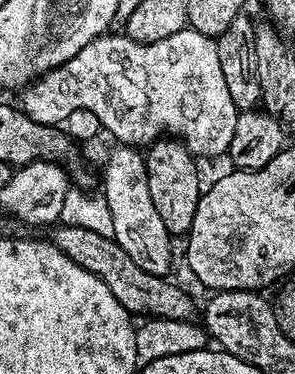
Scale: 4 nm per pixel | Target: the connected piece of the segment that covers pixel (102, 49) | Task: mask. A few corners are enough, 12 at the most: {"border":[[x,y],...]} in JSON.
{"border":[[97,37],[21,90],[36,123],[229,154],[217,40]]}

